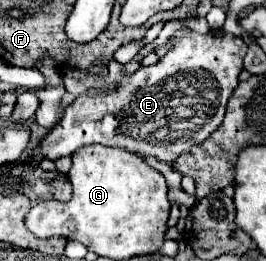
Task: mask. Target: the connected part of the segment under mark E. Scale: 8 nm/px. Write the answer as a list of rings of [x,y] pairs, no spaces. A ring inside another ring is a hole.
[[[177,30],[169,38],[169,44],[171,46],[167,54],[161,56],[157,64],[139,66],[133,74],[123,74],[123,80],[117,84],[117,88],[99,94],[77,96],[75,102],[65,108],[61,122],[41,140],[39,148],[31,152],[29,160],[33,166],[37,166],[41,158],[57,160],[61,156],[71,156],[79,148],[91,144],[123,148],[145,158],[157,158],[159,162],[173,162],[179,154],[191,150],[197,144],[203,144],[223,122],[227,100],[239,84],[239,72],[243,70],[247,44],[243,38],[227,32],[199,34],[193,30]]]

